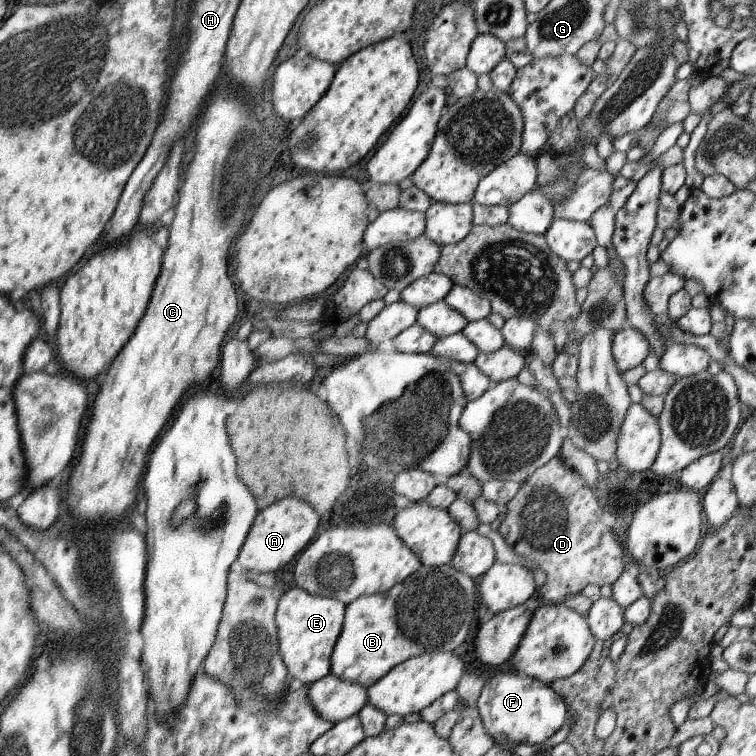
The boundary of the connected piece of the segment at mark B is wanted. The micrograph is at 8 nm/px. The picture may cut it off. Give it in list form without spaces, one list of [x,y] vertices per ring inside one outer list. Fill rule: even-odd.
[[[451,564],[436,568],[422,565],[388,592],[359,596],[346,605],[342,630],[330,660],[330,673],[367,689],[409,658],[430,651],[451,652],[474,632],[478,604],[476,580]]]

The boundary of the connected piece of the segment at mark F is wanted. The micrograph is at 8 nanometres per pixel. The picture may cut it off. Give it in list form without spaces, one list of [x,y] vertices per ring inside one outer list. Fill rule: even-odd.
[[[516,672],[494,674],[484,684],[477,710],[486,733],[495,744],[512,742],[517,745],[525,742],[530,746],[540,745],[559,732],[568,720],[565,701],[550,685]]]

